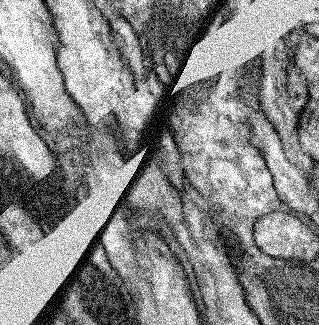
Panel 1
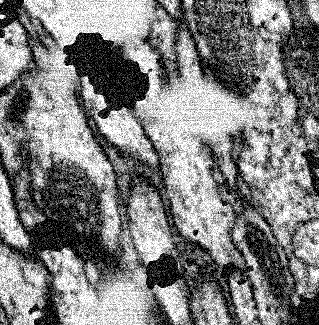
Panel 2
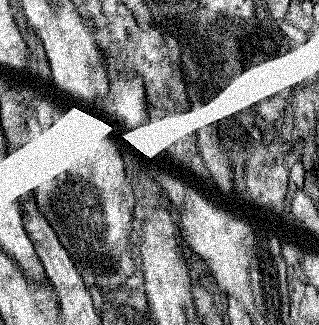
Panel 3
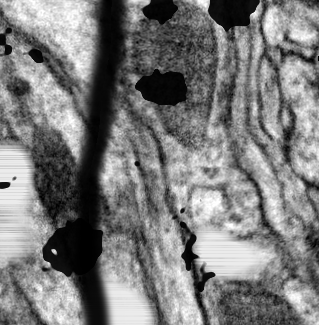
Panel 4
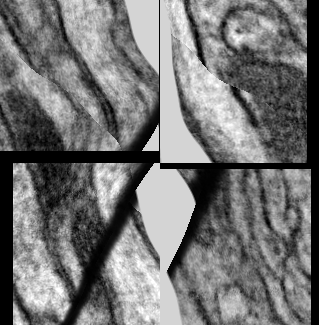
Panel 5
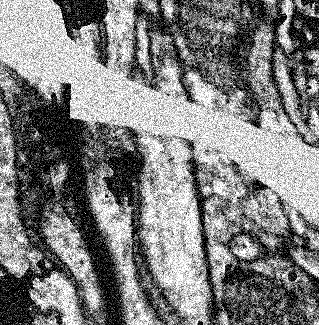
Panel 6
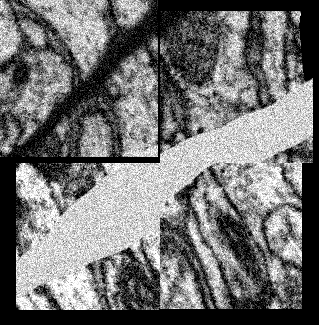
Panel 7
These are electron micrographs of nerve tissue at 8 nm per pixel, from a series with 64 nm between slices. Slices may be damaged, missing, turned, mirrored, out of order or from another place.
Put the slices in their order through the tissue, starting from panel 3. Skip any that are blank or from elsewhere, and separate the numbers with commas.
3, 2, 7, 1, 4, 5, 6

